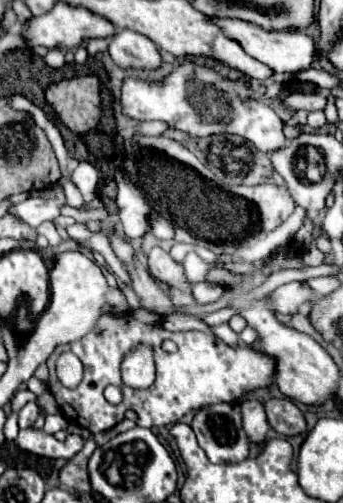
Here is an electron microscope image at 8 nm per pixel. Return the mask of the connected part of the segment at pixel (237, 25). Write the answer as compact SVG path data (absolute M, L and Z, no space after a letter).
M211 18L211 20L225 32L225 36L237 40L249 56L263 62L275 72L297 72L297 70L309 68L315 60L321 58L321 52L317 50L317 40L305 32L285 32L285 30L263 32L259 26L253 26L249 22L241 22L235 18Z

